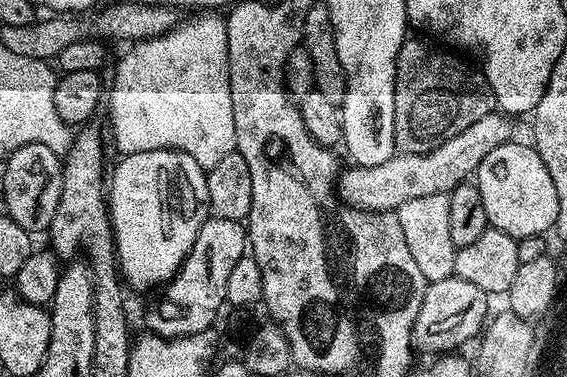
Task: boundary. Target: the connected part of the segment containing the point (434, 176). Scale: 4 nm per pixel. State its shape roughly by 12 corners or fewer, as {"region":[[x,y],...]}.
{"region":[[497,110],[426,154],[345,167],[349,208],[395,212],[453,192],[490,150],[513,139]]}

